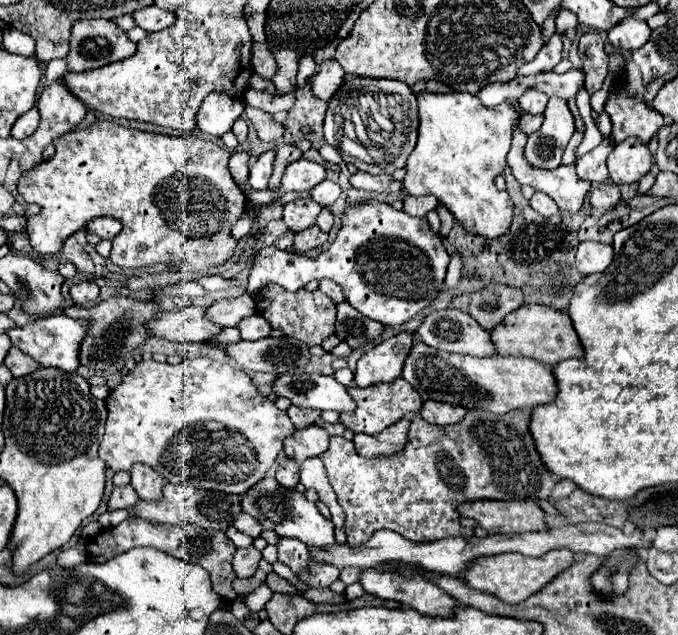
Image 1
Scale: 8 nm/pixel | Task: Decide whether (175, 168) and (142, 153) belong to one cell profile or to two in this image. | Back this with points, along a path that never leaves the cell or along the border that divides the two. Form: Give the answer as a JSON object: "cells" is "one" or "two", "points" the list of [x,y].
{"cells":"one","points":[[158,162]]}

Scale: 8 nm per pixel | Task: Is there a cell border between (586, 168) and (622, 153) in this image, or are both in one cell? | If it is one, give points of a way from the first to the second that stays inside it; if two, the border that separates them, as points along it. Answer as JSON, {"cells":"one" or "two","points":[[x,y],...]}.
{"cells":"two","points":[[610,179],[609,171],[607,168],[607,158],[609,157],[609,154],[612,152],[612,149],[615,147],[616,143]]}

